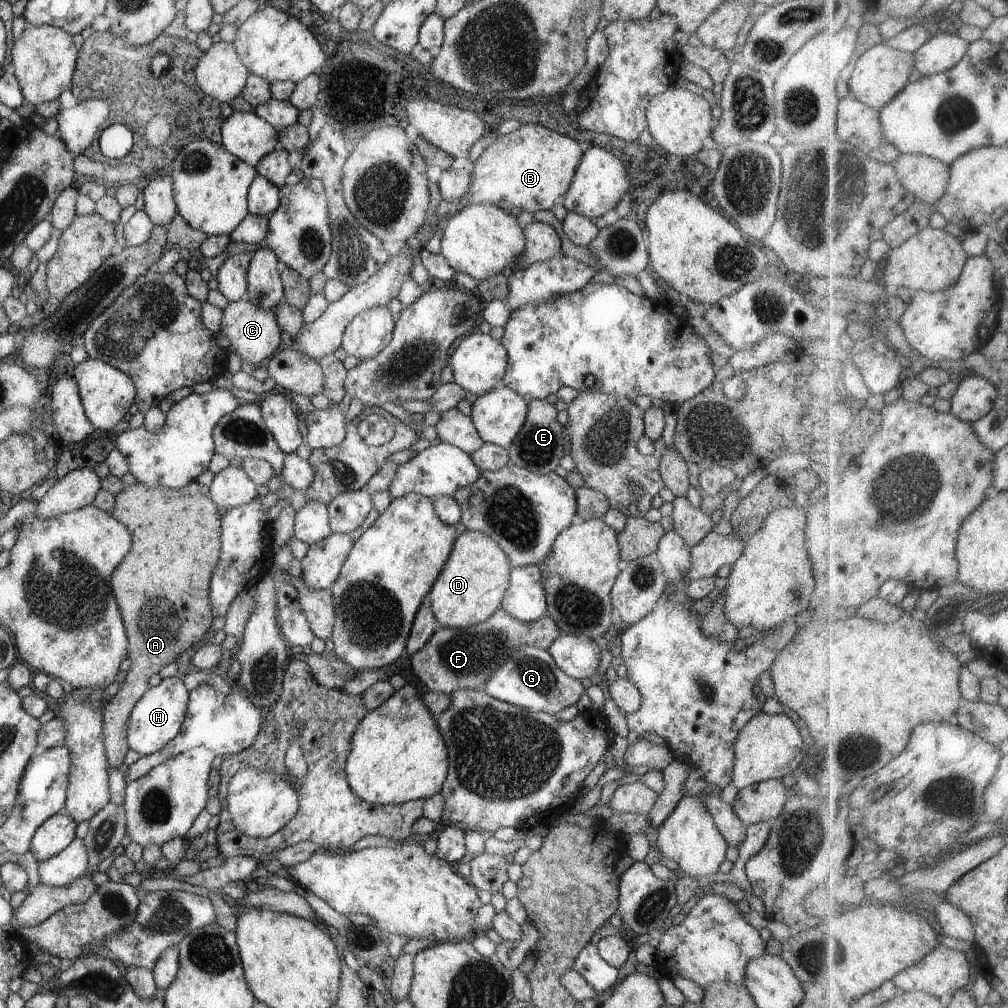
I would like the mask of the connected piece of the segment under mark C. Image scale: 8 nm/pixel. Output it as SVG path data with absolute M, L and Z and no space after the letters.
M246 298L229 302L228 306L223 309L221 334L230 340L230 351L239 354L241 360L246 360L250 364L260 364L262 360L270 358L282 344L280 339L282 330L274 312L263 309Z

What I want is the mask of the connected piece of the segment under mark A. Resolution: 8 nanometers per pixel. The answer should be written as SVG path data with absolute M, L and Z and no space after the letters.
M196 480L179 489L151 487L144 483L128 485L115 495L115 505L110 513L128 528L133 538L130 552L111 576L111 589L128 637L126 657L130 658L130 668L123 685L103 710L102 734L107 761L110 767L118 767L129 750L127 730L132 709L151 687L148 684L150 676L159 674L162 667L174 663L182 652L200 641L211 626L217 626L209 597L209 584L221 553L222 516L209 497L209 487Z

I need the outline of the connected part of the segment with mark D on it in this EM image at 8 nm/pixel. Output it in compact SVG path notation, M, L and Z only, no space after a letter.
M471 530L459 534L442 572L427 593L436 620L442 627L463 629L490 618L501 608L511 570L506 553L487 534Z

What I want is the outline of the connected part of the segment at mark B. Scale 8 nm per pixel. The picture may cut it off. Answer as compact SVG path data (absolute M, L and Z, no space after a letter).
M538 123L524 124L514 132L497 137L474 162L471 187L464 198L458 203L442 200L436 212L429 214L437 216L437 225L443 226L441 218L446 215L449 218L468 205L492 204L498 200L504 200L510 208L522 208L533 213L550 210L569 189L586 149L584 144Z

